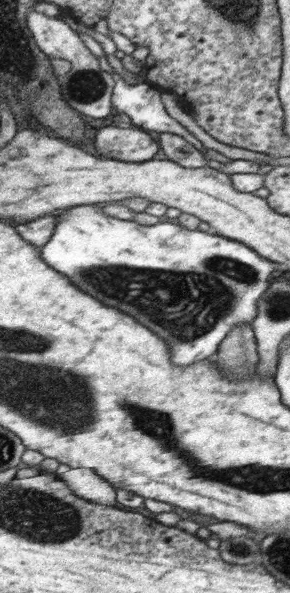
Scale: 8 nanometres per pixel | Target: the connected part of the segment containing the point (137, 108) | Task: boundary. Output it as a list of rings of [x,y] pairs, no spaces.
[[[123,79],[116,80],[112,105],[118,111],[130,117],[134,127],[156,133],[173,133],[183,137],[194,148],[202,152],[202,143],[177,120],[172,118],[164,109],[160,100],[162,89],[153,86],[148,81],[141,84],[129,85]]]

